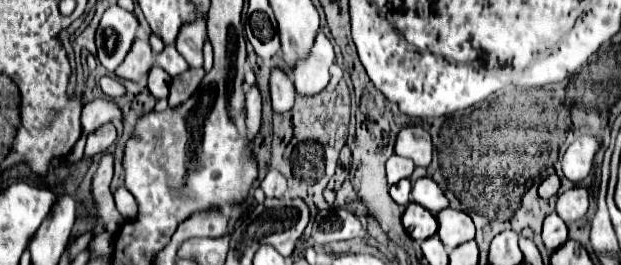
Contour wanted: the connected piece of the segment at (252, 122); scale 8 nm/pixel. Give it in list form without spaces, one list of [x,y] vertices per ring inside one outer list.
[[[251,87],[251,91],[247,93],[245,107],[247,107],[247,127],[249,127],[249,133],[257,135],[257,131],[261,127],[261,95],[259,95],[257,87]]]

